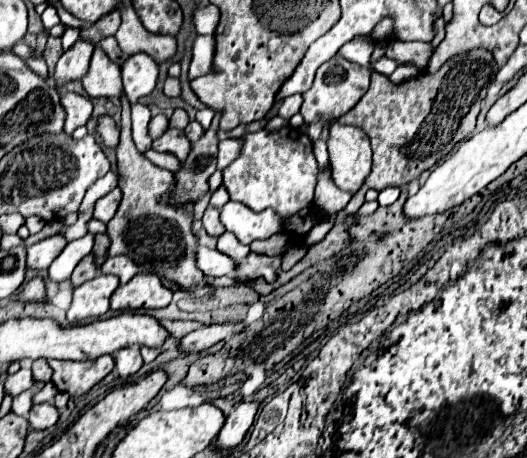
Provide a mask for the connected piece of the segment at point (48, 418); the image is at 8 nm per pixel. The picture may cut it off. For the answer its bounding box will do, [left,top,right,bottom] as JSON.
[28,402,60,430]

